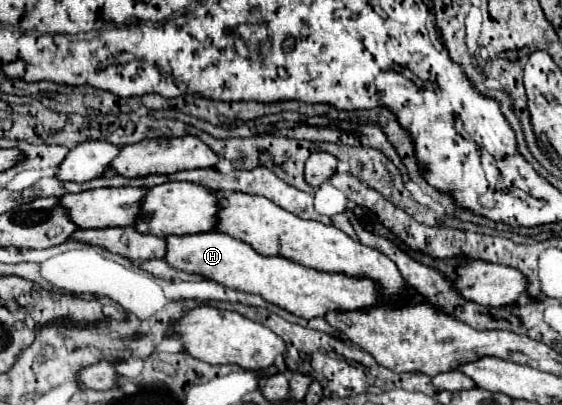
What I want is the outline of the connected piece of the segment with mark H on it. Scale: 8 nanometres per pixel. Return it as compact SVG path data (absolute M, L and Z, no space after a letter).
M219 231L195 235L169 235L165 261L179 271L197 273L205 279L217 281L229 289L261 295L265 301L303 319L325 317L329 309L365 309L377 301L377 285L371 279L355 279L341 273L323 273L297 265L283 257L263 257L253 247Z

